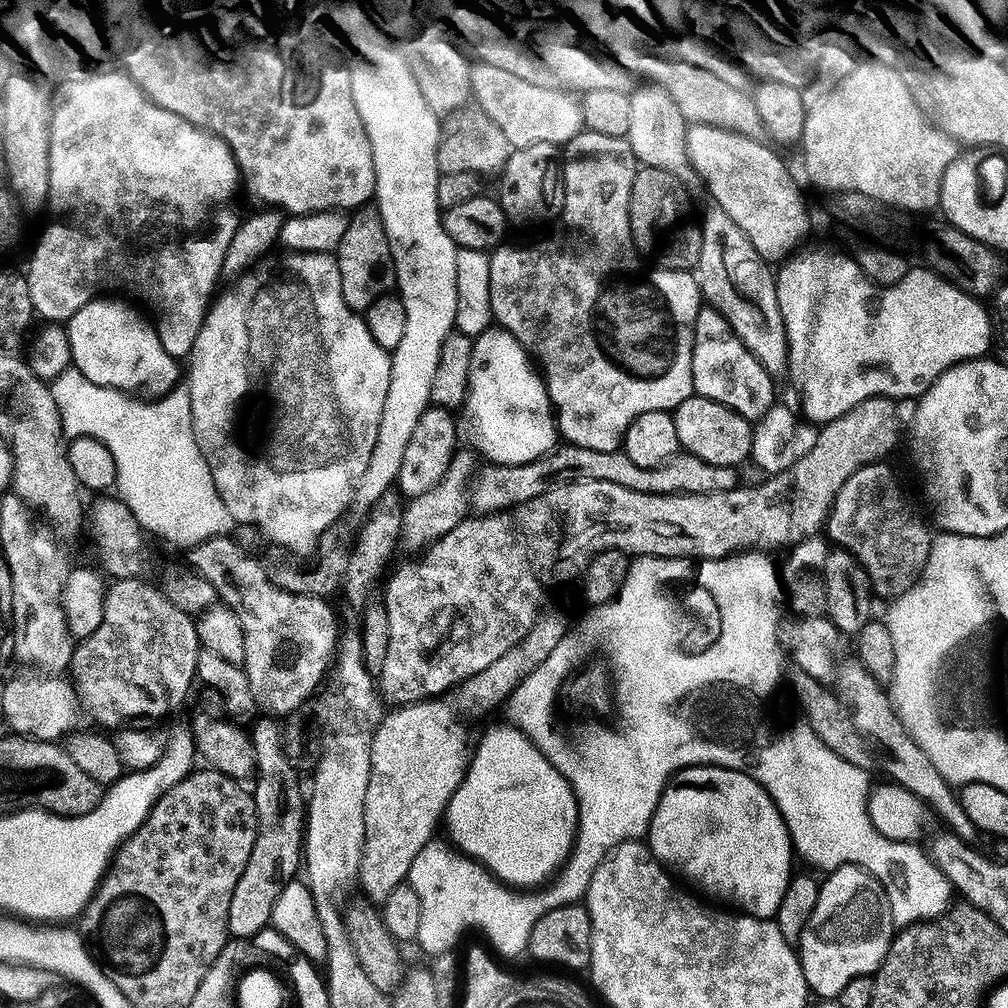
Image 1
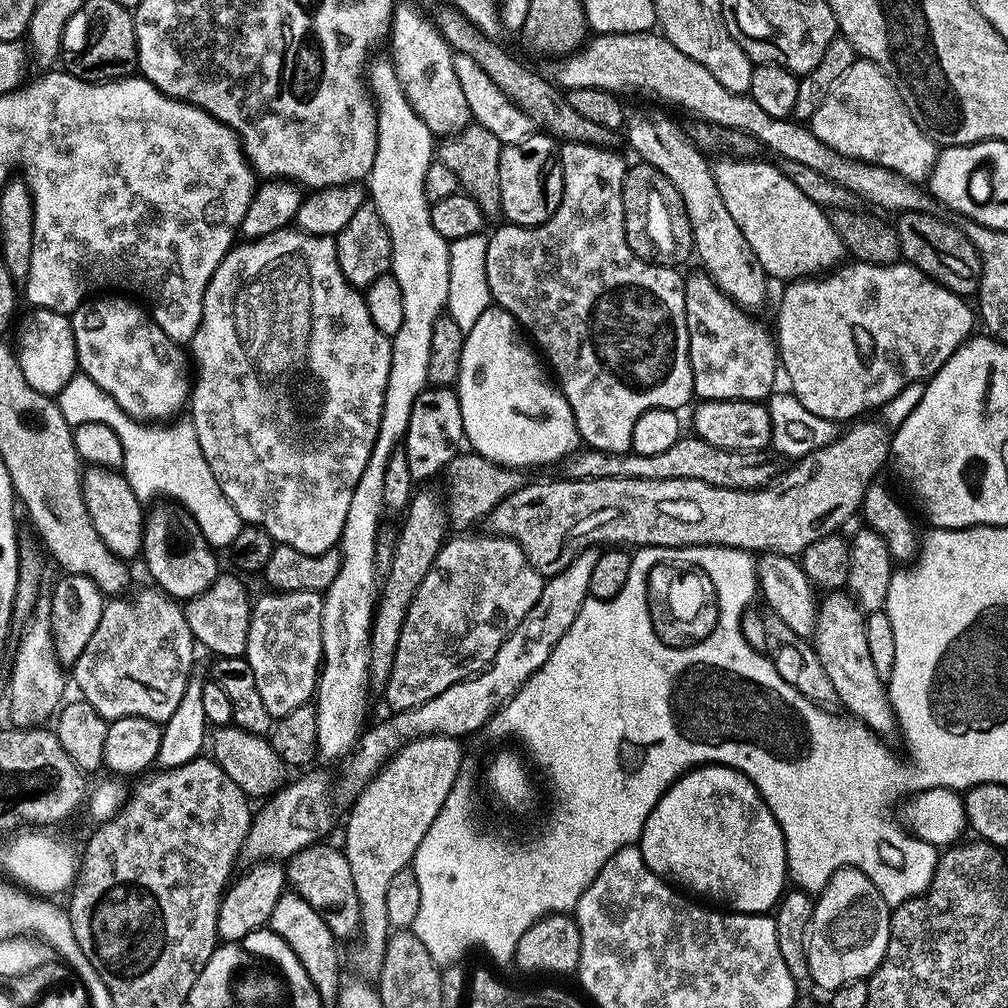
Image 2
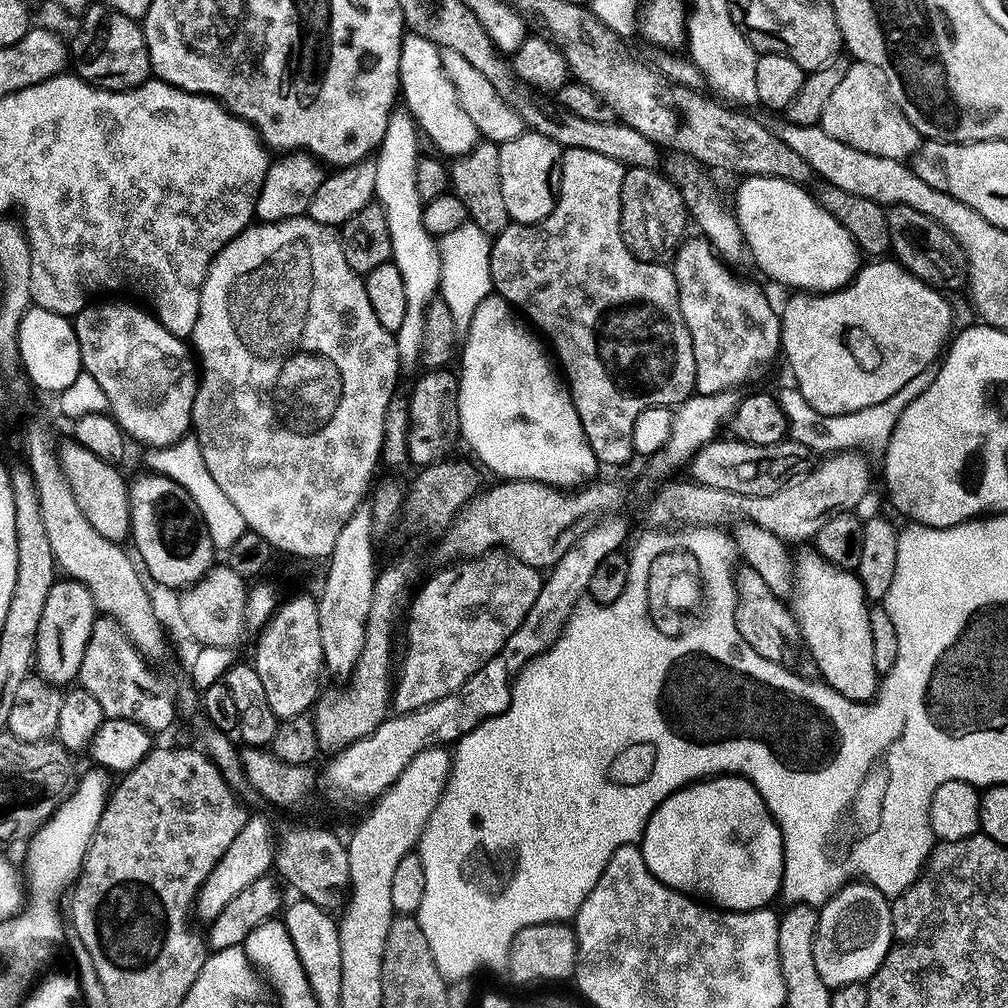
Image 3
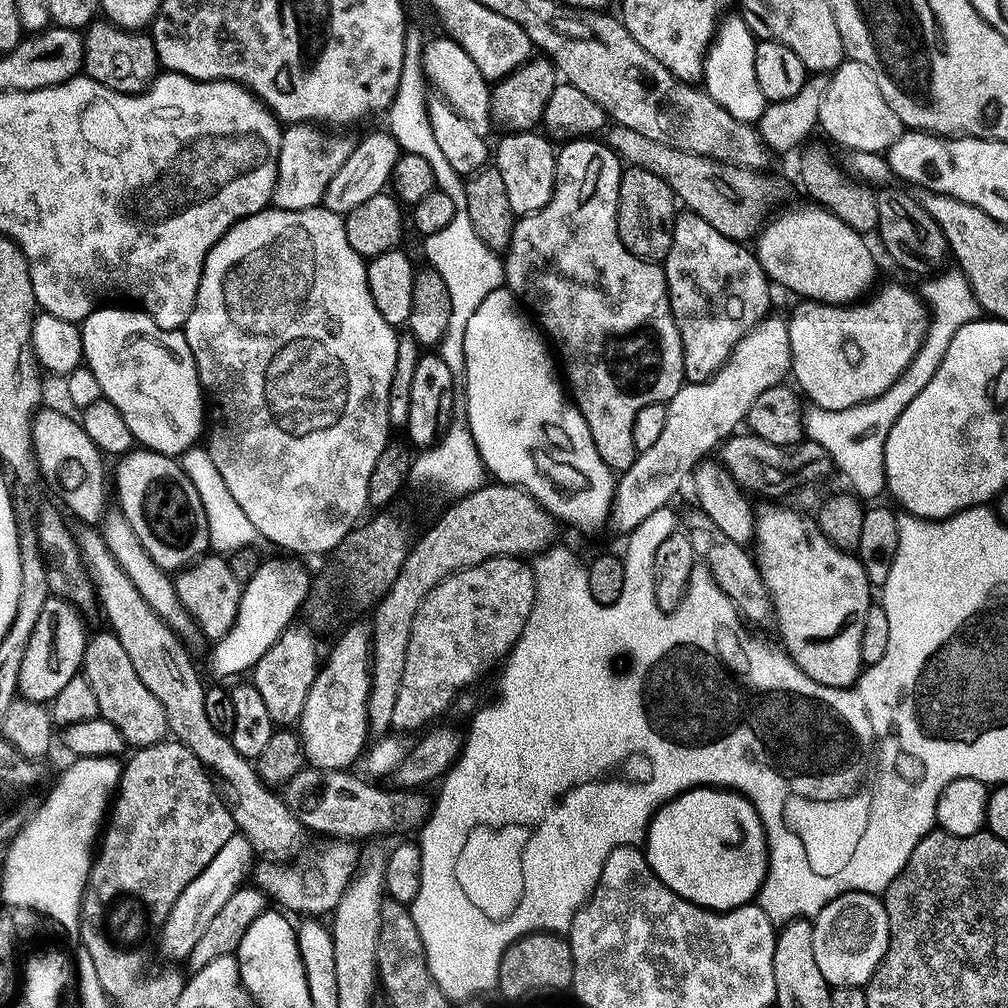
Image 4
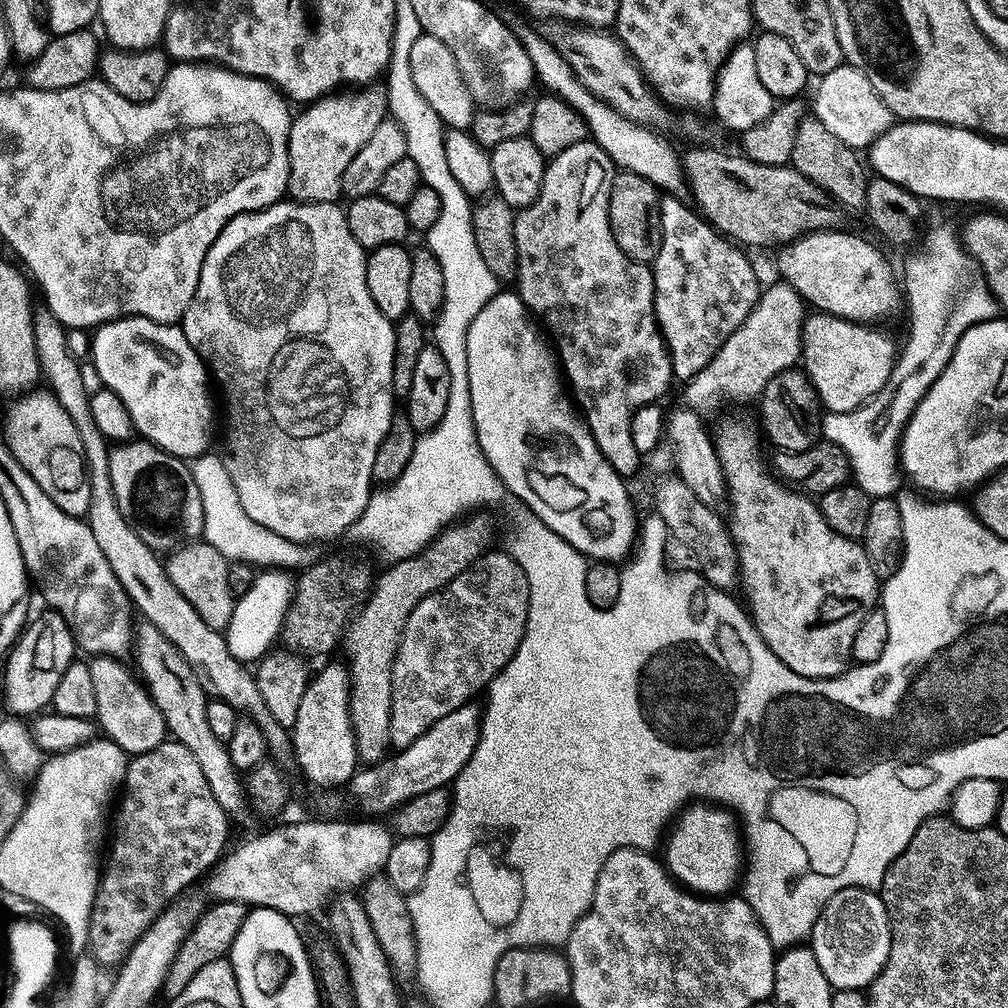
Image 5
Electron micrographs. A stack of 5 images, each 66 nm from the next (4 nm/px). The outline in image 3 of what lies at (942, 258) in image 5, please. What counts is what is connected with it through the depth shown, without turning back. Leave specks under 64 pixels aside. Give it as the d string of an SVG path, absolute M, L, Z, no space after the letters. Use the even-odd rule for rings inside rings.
M927 368L922 374L906 382L906 385L902 386L897 393L886 398L886 402L878 406L870 406L866 410L837 416L824 416L818 410L814 410L814 406L810 406L810 402L806 402L806 398L802 398L802 394L794 386L788 386L778 392L778 399L784 411L784 417L788 419L788 436L800 442L802 446L810 446L813 454L835 454L853 450L882 452L888 447L894 426L905 412L906 406L910 406L915 398L920 397L934 379L935 369Z

